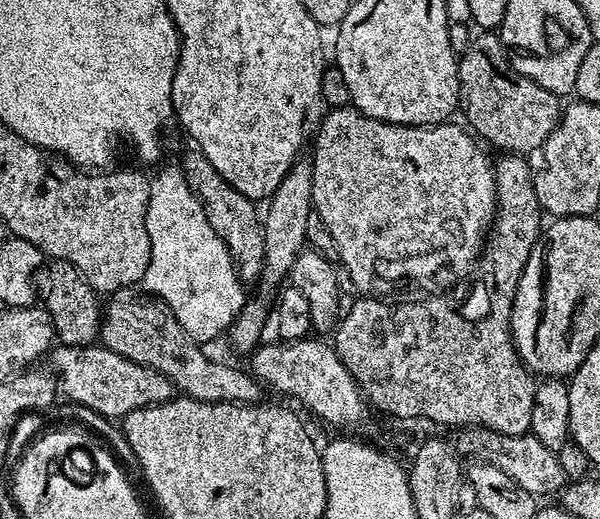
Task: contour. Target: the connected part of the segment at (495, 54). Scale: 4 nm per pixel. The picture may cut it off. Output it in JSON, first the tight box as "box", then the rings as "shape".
{"box":[458,33,564,156],"shape":[[[475,33],[471,46],[458,58],[460,114],[462,110],[465,125],[483,143],[491,142],[498,152],[530,156],[533,150],[534,153],[541,151],[562,119],[564,106],[558,102],[561,102],[559,95],[540,88],[540,84],[528,80],[528,76],[516,72],[497,33]]]}

